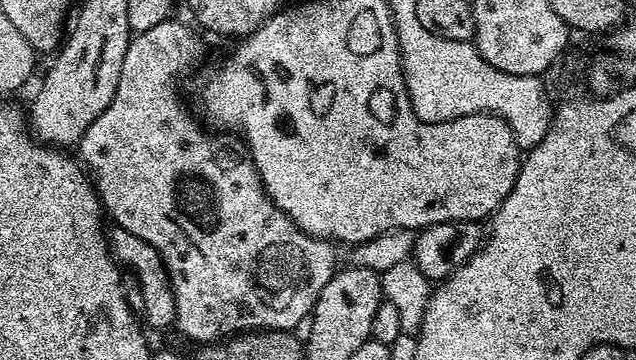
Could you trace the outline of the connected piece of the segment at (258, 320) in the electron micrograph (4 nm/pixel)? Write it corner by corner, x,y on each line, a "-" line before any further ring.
170,19
163,23
155,23
147,31
136,34
130,40
127,47
127,55
123,55
123,71
119,71
119,87
115,87
115,99
87,131
83,131
81,140
77,142
76,152
81,152
79,161
87,170
88,176
93,182
93,188
97,190
97,198
101,201
102,210
113,216
113,225
123,227
131,231
131,235
139,235
143,243
149,243
161,258
161,264
165,266
169,274
169,286
173,292
173,320
175,329
178,329
185,337
190,337
196,343
213,343
218,339
228,338
238,331
264,331
266,329
296,330
296,325
306,320
312,314
313,305
317,301
319,291
333,278
337,257
333,254
334,242
320,237
308,237
302,229
283,211
279,211
273,202
265,196
265,189
261,186
261,177
257,174
257,168
249,160
246,150
240,144
232,141
232,136
216,137
205,129
197,126
197,121
185,110
181,97
177,94
177,80
181,73
185,73
197,61
201,53
201,45
197,37
181,21

